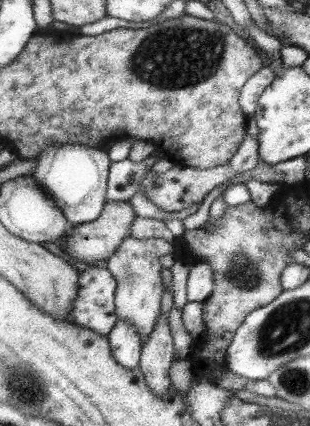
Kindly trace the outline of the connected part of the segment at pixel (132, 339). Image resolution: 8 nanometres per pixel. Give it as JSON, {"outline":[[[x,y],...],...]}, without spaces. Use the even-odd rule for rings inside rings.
{"outline":[[[117,317],[115,325],[112,325],[112,329],[110,329],[106,337],[112,357],[122,367],[131,370],[139,365],[139,353],[142,342],[130,322],[125,322]]]}

